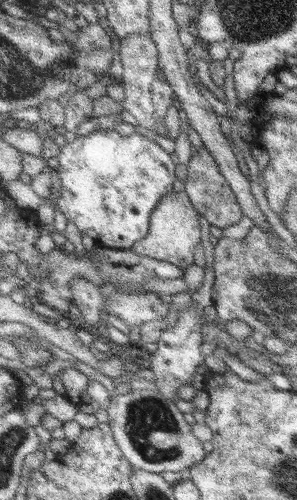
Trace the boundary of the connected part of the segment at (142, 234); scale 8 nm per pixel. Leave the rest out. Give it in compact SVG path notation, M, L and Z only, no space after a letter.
M101 128L65 144L57 158L63 183L58 198L62 213L96 243L111 248L133 248L149 236L155 209L174 191L178 180L173 154L141 132L125 136Z

